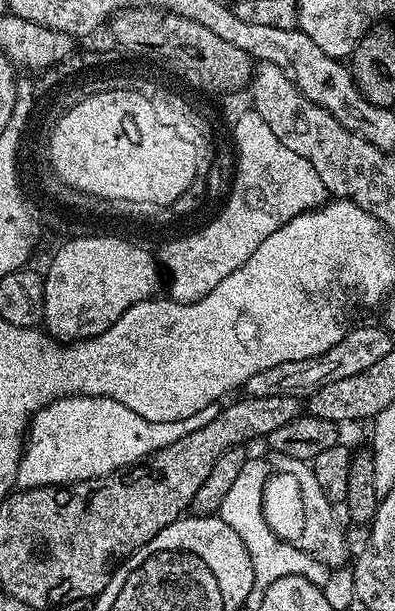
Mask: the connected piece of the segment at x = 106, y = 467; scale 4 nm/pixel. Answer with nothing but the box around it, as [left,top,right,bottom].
[18,397,204,489]

